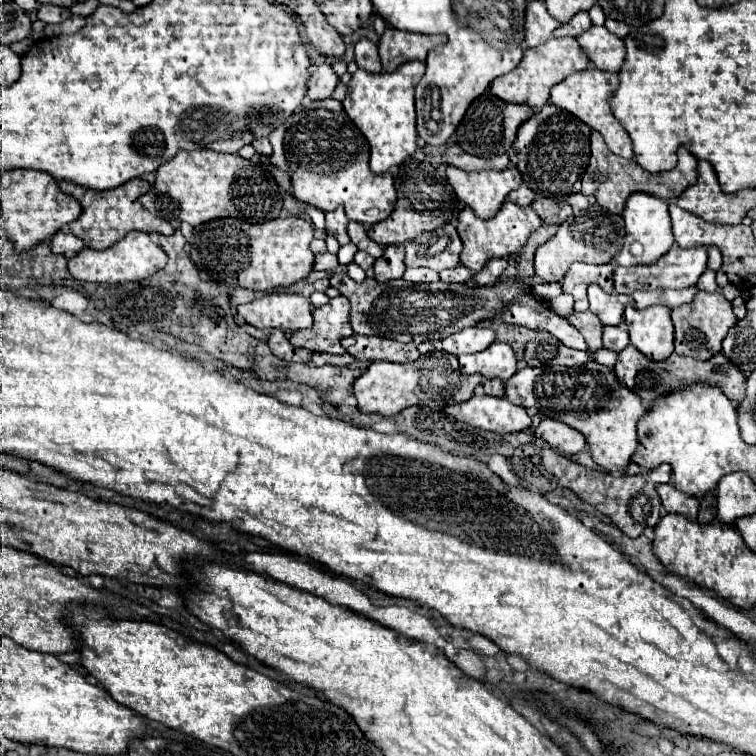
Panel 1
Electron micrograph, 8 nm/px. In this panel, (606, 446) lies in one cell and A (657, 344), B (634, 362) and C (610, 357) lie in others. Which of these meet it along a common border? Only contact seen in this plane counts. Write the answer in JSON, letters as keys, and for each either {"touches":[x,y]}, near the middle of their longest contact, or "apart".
{"A":"apart","B":{"touches":[627,388]},"C":{"touches":[601,363]}}

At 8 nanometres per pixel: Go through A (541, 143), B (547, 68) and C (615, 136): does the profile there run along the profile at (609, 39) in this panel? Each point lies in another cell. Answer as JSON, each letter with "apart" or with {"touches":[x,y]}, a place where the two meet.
{"A":"apart","B":{"touches":[584,51]},"C":{"touches":[604,70]}}

